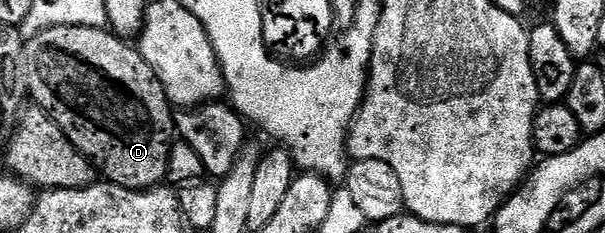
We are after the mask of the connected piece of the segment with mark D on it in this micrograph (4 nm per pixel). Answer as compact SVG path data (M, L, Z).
M56 26L53 29L41 31L39 39L45 47L37 54L37 63L33 66L33 75L29 78L29 90L33 93L33 102L53 119L55 124L66 134L67 140L74 145L74 148L83 157L89 158L89 161L99 168L100 173L108 181L115 186L122 186L128 190L152 190L153 187L162 185L169 177L169 157L175 141L175 110L169 99L165 97L165 89L159 76L155 76L151 64L147 64L147 60L143 60L140 49L136 45L128 46L121 38L124 37L99 27Z

